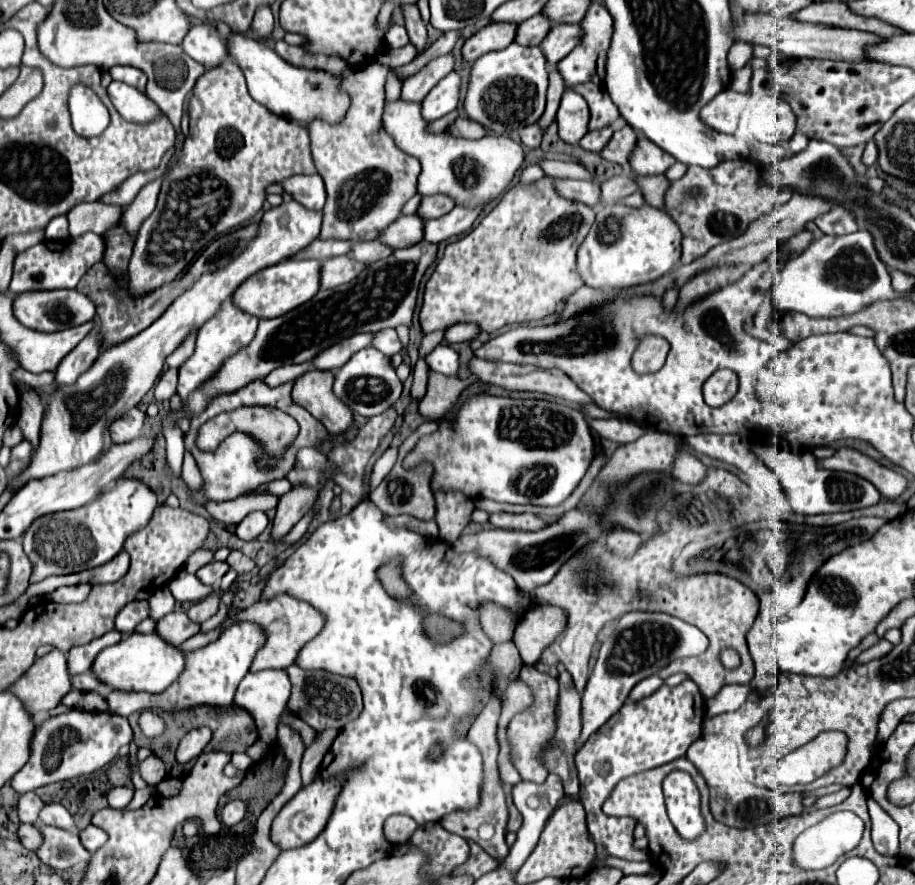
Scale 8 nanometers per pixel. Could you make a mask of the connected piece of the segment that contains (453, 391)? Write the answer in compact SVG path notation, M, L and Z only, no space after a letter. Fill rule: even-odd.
M430 372L428 392L418 406L418 414L424 416L426 420L434 420L434 422L446 420L452 414L452 410L456 408L458 398L466 386L468 384L460 378Z

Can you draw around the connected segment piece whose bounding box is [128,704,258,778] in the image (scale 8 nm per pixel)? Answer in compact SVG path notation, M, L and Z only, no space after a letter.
M232 704L232 706L192 706L192 708L184 708L184 710L174 710L174 712L166 712L166 710L160 710L156 708L154 710L164 722L166 722L166 730L158 736L158 738L146 738L140 728L138 728L138 716L136 714L130 714L128 716L128 722L134 730L134 740L136 740L136 746L138 748L150 748L158 758L164 760L166 764L166 770L168 770L168 776L170 778L184 778L190 768L194 766L194 760L188 762L188 764L178 764L176 762L176 748L178 748L178 742L194 728L200 728L200 726L208 726L212 730L212 740L208 742L208 746L204 748L204 752L212 752L212 750L222 750L222 752L244 752L248 750L256 740L258 740L258 728L254 724L254 718L248 710Z

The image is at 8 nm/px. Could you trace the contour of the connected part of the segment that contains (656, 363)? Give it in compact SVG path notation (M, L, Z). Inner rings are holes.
M654 336L642 338L642 342L636 348L636 354L632 358L634 370L640 374L660 370L666 362L668 350L670 350L670 344L664 342L664 338L654 338Z

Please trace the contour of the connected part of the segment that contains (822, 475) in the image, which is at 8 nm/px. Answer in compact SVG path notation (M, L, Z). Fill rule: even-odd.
M754 446L754 450L756 450L756 456L762 458L770 466L770 470L778 476L782 490L786 494L786 500L796 514L814 516L814 514L846 512L846 510L874 506L876 502L882 500L876 486L872 482L856 476L856 474L820 470L816 466L816 458L808 450L792 452L792 450L772 448L772 446Z

